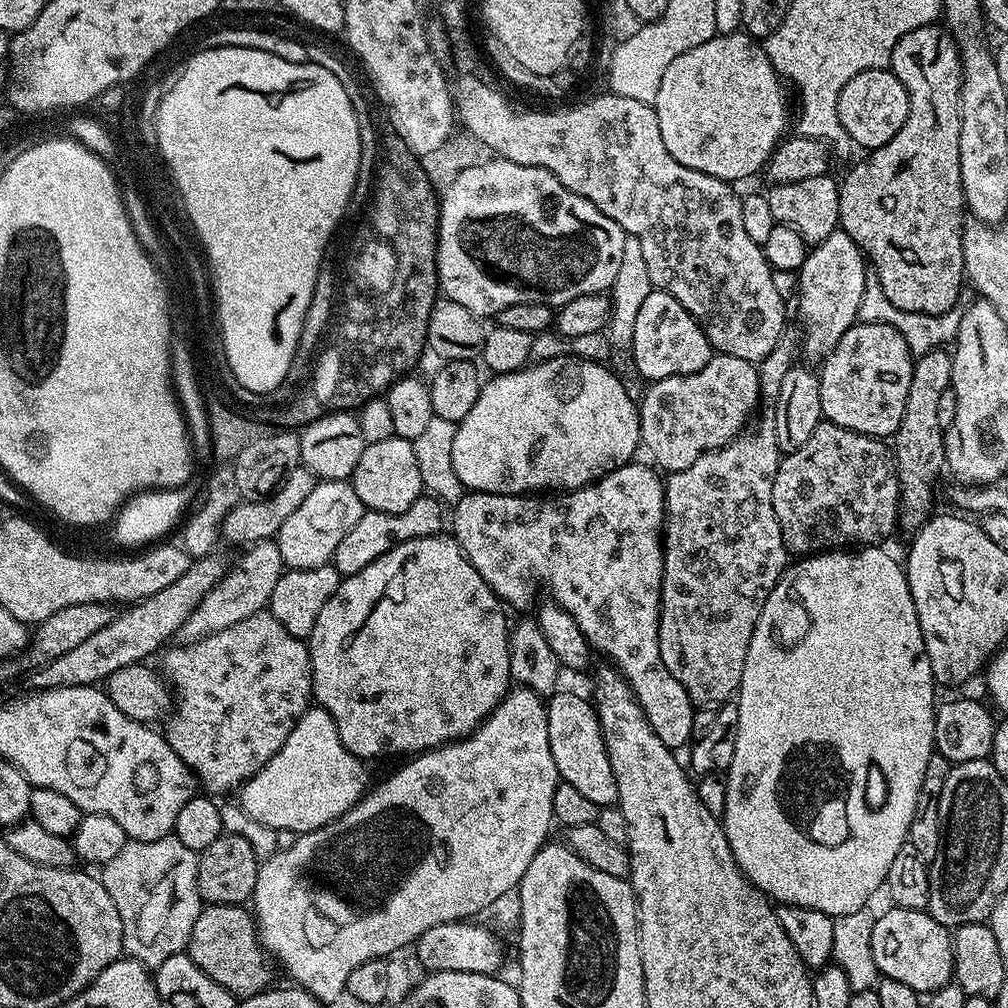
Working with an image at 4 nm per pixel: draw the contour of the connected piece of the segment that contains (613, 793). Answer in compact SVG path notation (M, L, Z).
M560 690L547 701L546 707L550 730L550 754L554 754L554 766L558 770L561 781L574 786L584 797L590 798L590 802L601 806L615 805L618 801L618 782L614 782L614 770L610 770L610 758L606 754L602 730L591 699L584 697L583 700L576 692Z

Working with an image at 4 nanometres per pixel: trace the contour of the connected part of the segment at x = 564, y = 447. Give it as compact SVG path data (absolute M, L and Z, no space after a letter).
M556 356L548 361L529 363L516 372L497 372L491 378L485 379L480 385L478 402L470 409L470 414L462 418L456 425L456 433L453 440L453 468L458 480L465 489L474 492L489 492L490 494L502 494L503 496L519 496L521 494L536 494L541 490L571 490L584 488L593 484L595 480L603 478L607 472L613 472L624 464L633 463L632 456L641 447L640 443L640 410L637 401L632 400L628 388L604 365L600 360L583 360L581 356Z

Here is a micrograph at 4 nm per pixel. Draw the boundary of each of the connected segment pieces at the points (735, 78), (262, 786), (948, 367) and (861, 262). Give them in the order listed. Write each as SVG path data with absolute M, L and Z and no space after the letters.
M743 30L714 35L702 42L702 46L678 54L678 58L666 66L666 74L662 74L662 82L656 86L654 101L658 130L662 130L666 150L670 150L682 166L690 166L690 170L710 174L719 180L737 182L755 172L757 175L785 135L788 100L784 97L783 86L780 73L776 72L763 47Z
M319 706L300 715L282 750L238 789L238 803L254 822L294 833L318 830L334 822L362 799L368 784L365 761L350 754L338 738L334 718Z
M947 351L925 352L915 357L910 378L910 394L906 394L906 414L894 437L894 459L896 475L900 477L901 529L921 528L924 521L933 515L932 503L936 500L936 475L945 471L944 433L938 426L938 401L942 390L952 382L952 358Z
M837 230L832 232L830 238L826 238L822 243L811 245L809 254L802 262L798 275L798 309L800 308L800 324L804 327L802 352L803 354L805 352L810 359L820 362L831 354L834 346L838 346L842 334L846 334L846 330L850 330L852 325L857 323L858 306L862 302L862 290L867 276L866 257L854 242L854 238L850 238L850 234Z

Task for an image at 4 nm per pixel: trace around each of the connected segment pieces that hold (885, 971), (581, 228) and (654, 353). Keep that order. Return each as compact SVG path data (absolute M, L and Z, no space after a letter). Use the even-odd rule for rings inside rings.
M895 906L889 909L889 912L876 916L874 934L870 934L874 962L881 977L906 982L906 986L918 994L931 994L953 983L954 950L950 929L937 922L927 910L906 910Z
M493 158L458 173L453 184L443 189L439 201L440 227L434 257L438 288L447 299L466 306L476 316L492 318L506 306L518 306L518 302L569 304L574 298L607 293L618 278L625 238L622 226L614 218L606 218L582 194L566 190L550 170Z
M659 290L652 291L646 302L642 302L642 310L638 310L638 322L634 322L630 347L632 362L646 382L694 374L702 370L702 366L706 366L714 354L712 344L686 306L682 306L682 302L668 292Z

